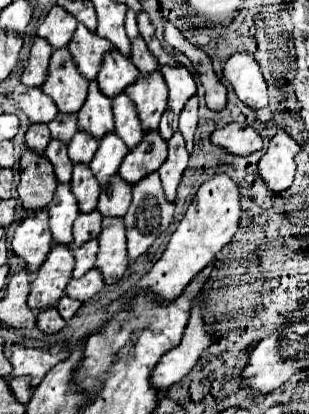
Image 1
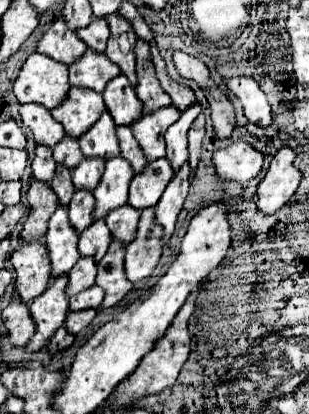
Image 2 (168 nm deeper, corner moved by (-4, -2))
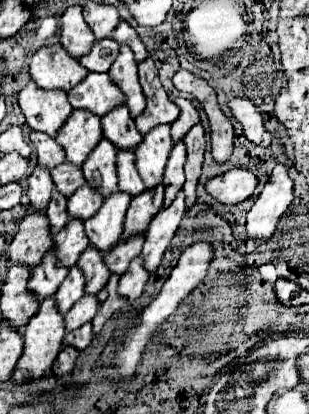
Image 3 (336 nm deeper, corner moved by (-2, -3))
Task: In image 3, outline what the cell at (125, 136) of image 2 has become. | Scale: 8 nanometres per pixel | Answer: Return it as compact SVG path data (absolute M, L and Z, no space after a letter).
M120 150L116 164L118 164L118 190L124 190L130 196L142 194L146 188L144 188L144 182L136 170L134 152Z

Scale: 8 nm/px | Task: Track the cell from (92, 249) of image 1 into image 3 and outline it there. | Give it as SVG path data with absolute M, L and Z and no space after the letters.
M74 266L68 272L68 278L60 284L60 290L56 292L56 308L66 314L70 310L70 306L74 306L74 302L78 302L84 296L84 276L80 274L80 270Z

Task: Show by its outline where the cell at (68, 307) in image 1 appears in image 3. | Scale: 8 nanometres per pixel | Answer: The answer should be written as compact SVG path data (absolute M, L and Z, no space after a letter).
M84 324L84 326L80 326L74 332L68 332L64 336L64 346L76 346L78 350L84 350L90 344L92 336L94 336L92 334L92 326L90 324Z

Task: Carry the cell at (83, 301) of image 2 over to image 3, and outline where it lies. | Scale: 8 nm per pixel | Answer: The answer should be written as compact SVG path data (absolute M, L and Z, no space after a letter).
M82 296L68 314L64 314L64 322L66 322L66 330L72 332L76 328L80 328L82 324L90 322L96 316L98 310L98 300L94 296Z

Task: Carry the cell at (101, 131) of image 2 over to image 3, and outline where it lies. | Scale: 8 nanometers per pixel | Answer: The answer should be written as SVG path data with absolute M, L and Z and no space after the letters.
M102 138L102 142L92 150L88 160L82 166L84 180L90 186L96 186L100 190L102 198L108 198L108 194L114 194L118 190L116 186L116 148Z

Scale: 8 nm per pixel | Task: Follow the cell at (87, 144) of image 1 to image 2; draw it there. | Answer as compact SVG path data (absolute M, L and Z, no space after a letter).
M84 157L84 161L78 163L72 171L72 181L76 189L94 189L102 177L104 161L98 157Z

